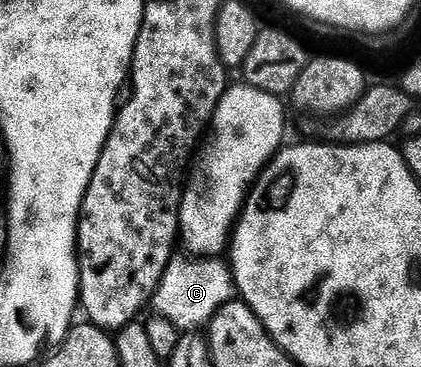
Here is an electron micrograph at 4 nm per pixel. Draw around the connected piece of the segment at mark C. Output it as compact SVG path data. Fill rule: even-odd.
M182 256L173 257L168 263L150 304L157 315L172 322L180 333L197 333L212 321L217 311L237 299L238 291L232 269L225 261Z

